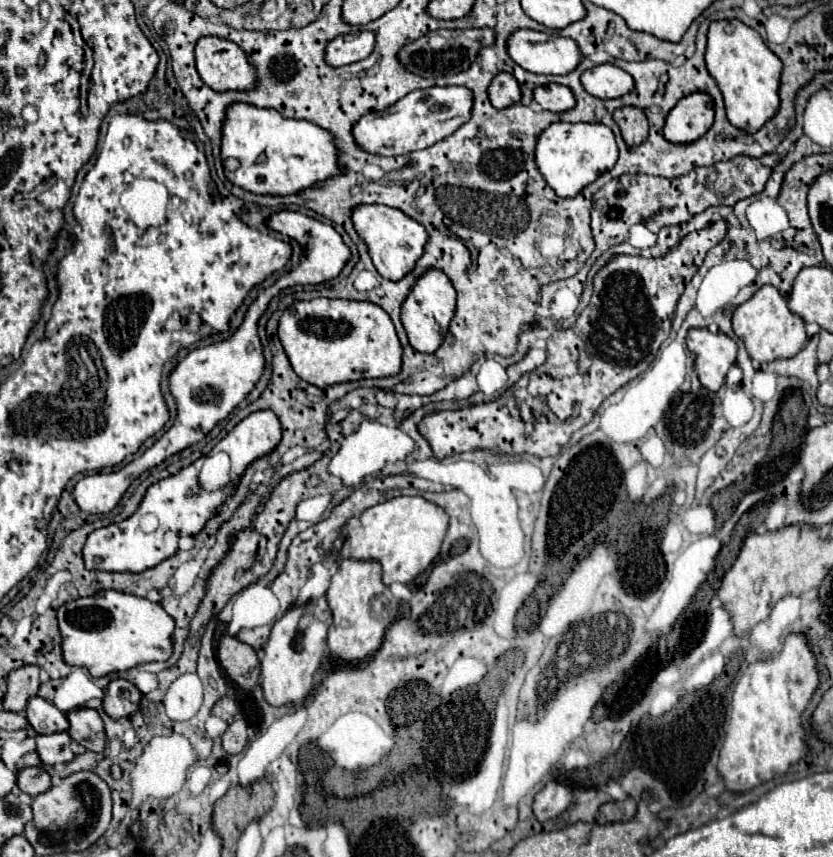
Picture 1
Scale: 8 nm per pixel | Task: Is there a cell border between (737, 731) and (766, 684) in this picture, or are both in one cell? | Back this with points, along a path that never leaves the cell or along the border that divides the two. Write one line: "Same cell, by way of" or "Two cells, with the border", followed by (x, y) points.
Same cell, by way of (750, 719)

